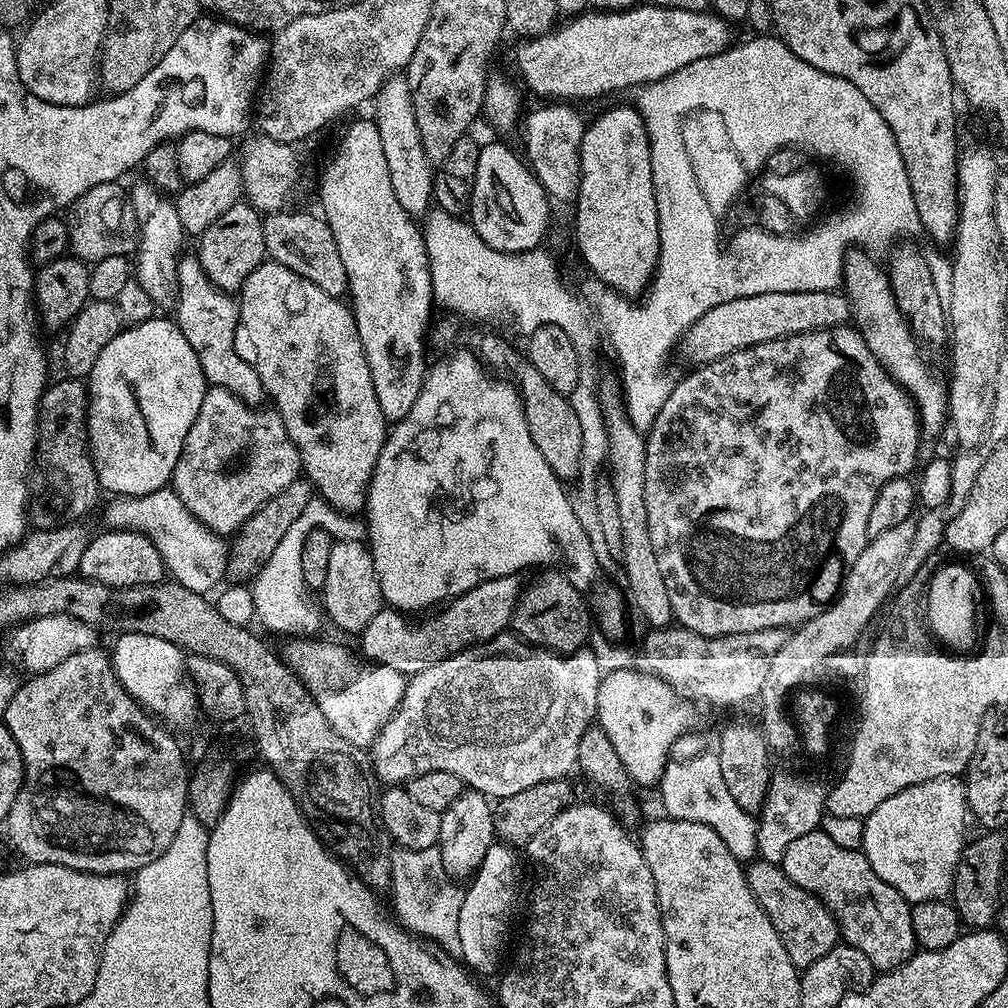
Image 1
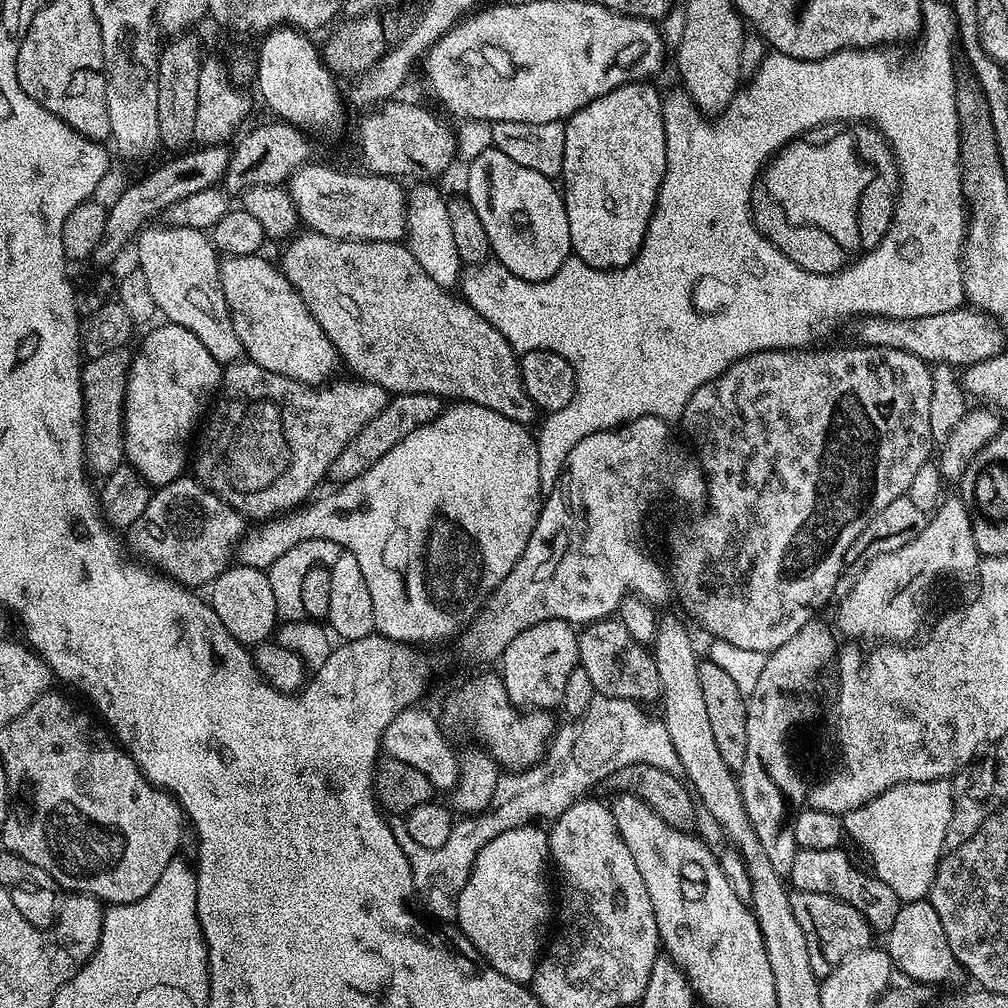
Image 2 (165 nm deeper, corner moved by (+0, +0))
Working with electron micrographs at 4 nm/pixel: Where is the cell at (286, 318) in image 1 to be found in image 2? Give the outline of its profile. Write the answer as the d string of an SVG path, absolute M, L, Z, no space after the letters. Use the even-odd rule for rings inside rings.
M260 254L230 256L220 261L222 294L226 294L226 306L244 347L244 356L274 374L288 376L305 386L329 383L342 368L334 342L314 322L306 302L302 302L279 267L262 257Z

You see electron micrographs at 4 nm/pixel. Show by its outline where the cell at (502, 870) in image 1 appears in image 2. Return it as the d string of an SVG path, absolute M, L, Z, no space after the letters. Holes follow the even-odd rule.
M524 824L521 828L506 830L498 834L476 855L470 878L458 898L455 923L470 938L484 961L498 974L506 974L514 982L525 986L531 985L532 976L542 956L545 943L544 931L548 928L548 919L554 916L554 892L548 889L548 872L550 876L550 851L548 833L543 827Z

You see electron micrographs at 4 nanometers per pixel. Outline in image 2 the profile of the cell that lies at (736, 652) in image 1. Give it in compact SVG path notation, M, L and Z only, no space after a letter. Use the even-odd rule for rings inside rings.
M618 618L592 621L579 631L578 638L579 665L586 670L599 695L626 698L642 704L661 697L655 657L645 645L634 642L626 634L626 626Z

